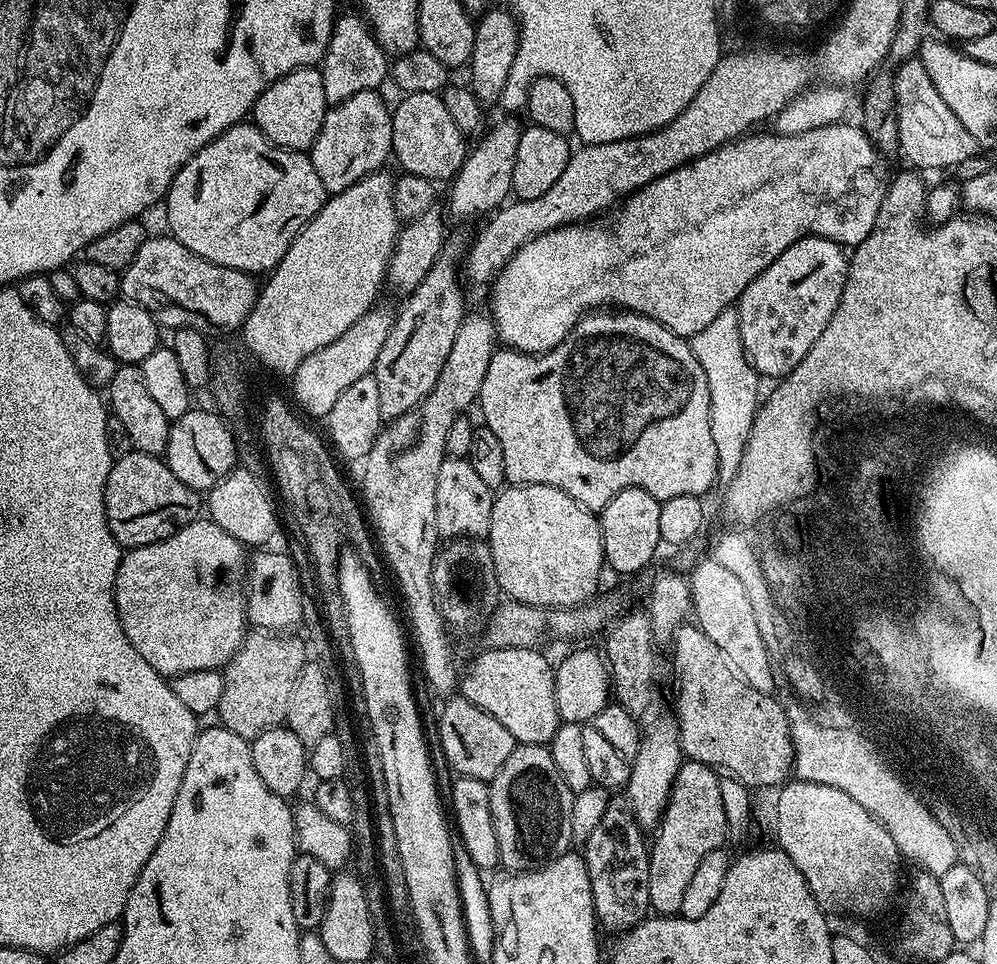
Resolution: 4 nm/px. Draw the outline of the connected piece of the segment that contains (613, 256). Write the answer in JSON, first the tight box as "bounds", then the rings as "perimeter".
{"bounds":[490,123,890,352],"perimeter":[[[848,123],[827,124],[821,128],[806,130],[797,136],[744,134],[739,139],[717,148],[716,151],[691,160],[680,168],[672,169],[657,180],[650,181],[644,188],[636,190],[615,209],[616,217],[606,221],[605,224],[596,224],[600,222],[566,224],[561,228],[552,228],[541,236],[535,236],[533,240],[527,240],[508,259],[506,266],[502,266],[502,270],[490,284],[490,289],[492,288],[490,315],[496,323],[497,341],[503,347],[514,348],[518,352],[549,352],[567,338],[570,330],[574,330],[574,326],[583,316],[593,310],[607,309],[609,306],[640,312],[652,320],[657,320],[659,324],[664,324],[674,334],[690,338],[698,334],[698,330],[702,330],[712,319],[718,318],[722,310],[733,307],[746,290],[746,286],[750,286],[750,282],[754,282],[754,278],[758,278],[758,274],[762,274],[762,270],[766,270],[766,266],[770,266],[770,262],[774,262],[778,254],[782,254],[782,250],[786,250],[794,242],[807,236],[821,236],[841,246],[861,244],[876,228],[878,210],[882,210],[882,202],[888,195],[890,171],[888,172],[887,166],[884,165],[885,157],[866,135],[863,127],[856,125],[855,128]]]}

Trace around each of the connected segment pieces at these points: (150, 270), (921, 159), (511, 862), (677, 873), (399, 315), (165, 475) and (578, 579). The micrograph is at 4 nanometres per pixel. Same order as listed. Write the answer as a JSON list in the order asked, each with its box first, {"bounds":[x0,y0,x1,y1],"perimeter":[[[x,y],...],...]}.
[{"bounds":[120,234,258,329],"perimeter":[[[170,234],[164,236],[149,235],[146,242],[142,242],[142,250],[134,254],[134,262],[130,262],[127,268],[123,269],[120,277],[120,290],[125,297],[132,298],[137,294],[139,288],[145,288],[148,292],[157,292],[160,296],[165,296],[172,304],[177,304],[180,308],[185,308],[188,312],[193,312],[196,316],[201,316],[204,320],[209,320],[212,324],[217,324],[220,328],[239,329],[244,323],[244,319],[252,314],[252,307],[258,298],[257,277],[251,272],[243,272],[230,266],[218,266],[182,246]]]},{"bounds":[894,58,978,166],"perimeter":[[[913,58],[911,60],[905,60],[899,65],[900,68],[897,72],[894,72],[894,83],[896,85],[896,125],[898,126],[898,138],[900,139],[900,152],[902,156],[905,156],[909,160],[909,165],[920,166],[916,164],[945,164],[945,166],[951,166],[962,162],[967,156],[975,156],[978,152],[978,145],[974,138],[970,136],[970,131],[966,130],[966,127],[962,126],[962,122],[955,117],[954,111],[950,110],[946,106],[946,102],[939,97],[938,90],[935,89],[934,83],[930,80],[930,76],[926,72],[926,67],[923,66],[923,62],[919,58]]]},{"bounds":[488,744,574,872],"perimeter":[[[517,744],[488,784],[494,834],[498,834],[500,864],[510,872],[533,872],[569,851],[572,844],[574,793],[558,774],[550,750],[543,744]]]},{"bounds":[650,759,728,916],"perimeter":[[[685,759],[681,763],[678,774],[674,778],[674,786],[670,790],[670,798],[666,802],[666,810],[659,824],[654,829],[656,841],[650,844],[650,902],[651,911],[661,916],[675,916],[682,906],[682,897],[686,894],[690,878],[694,870],[698,870],[698,862],[710,854],[710,850],[724,848],[728,840],[726,826],[726,806],[722,806],[722,786],[717,769],[697,760]]]},{"bounds":[374,239,466,421],"perimeter":[[[449,239],[445,243],[443,250],[438,254],[438,258],[434,262],[434,266],[430,266],[430,270],[426,274],[426,278],[422,278],[422,282],[418,282],[418,286],[413,292],[407,293],[405,302],[401,308],[398,308],[396,312],[396,321],[394,326],[390,330],[390,334],[386,336],[386,343],[382,346],[382,351],[378,354],[378,362],[374,369],[374,375],[378,382],[378,398],[382,405],[382,417],[385,421],[396,420],[402,414],[406,414],[411,408],[416,408],[426,398],[426,394],[430,394],[430,390],[434,390],[434,382],[438,382],[438,374],[442,374],[442,366],[446,366],[446,358],[450,358],[450,346],[454,346],[454,338],[458,334],[458,330],[464,324],[464,318],[466,315],[466,307],[464,308],[464,288],[460,285],[462,281],[462,257],[465,255],[466,248],[462,243]]]},{"bounds":[104,450,202,550],"perimeter":[[[133,450],[113,463],[106,478],[104,505],[110,534],[127,550],[170,538],[179,528],[194,523],[202,512],[202,496],[177,478],[160,456]]]},{"bounds":[486,484,606,610],"perimeter":[[[517,484],[505,487],[492,501],[486,539],[494,558],[501,593],[534,608],[555,610],[585,603],[597,595],[600,575],[606,572],[599,515],[593,509],[583,508],[577,500],[570,498],[570,494],[554,486]]]}]

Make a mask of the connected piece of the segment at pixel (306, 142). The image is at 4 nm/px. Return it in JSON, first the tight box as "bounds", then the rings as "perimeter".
{"bounds":[250,67,329,152],"perimeter":[[[319,67],[299,68],[269,84],[252,107],[250,120],[271,144],[291,148],[293,152],[304,152],[311,149],[318,138],[318,130],[322,130],[329,107]]]}

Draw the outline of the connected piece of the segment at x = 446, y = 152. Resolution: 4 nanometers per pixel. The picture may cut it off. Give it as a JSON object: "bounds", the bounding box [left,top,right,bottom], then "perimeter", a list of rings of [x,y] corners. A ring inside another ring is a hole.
{"bounds":[392,94,466,182],"perimeter":[[[414,94],[401,95],[392,113],[392,156],[401,164],[401,169],[418,174],[433,182],[451,181],[462,166],[466,155],[466,138],[454,126],[450,110],[446,110],[443,95]],[[465,144],[465,148],[464,148]]]}

